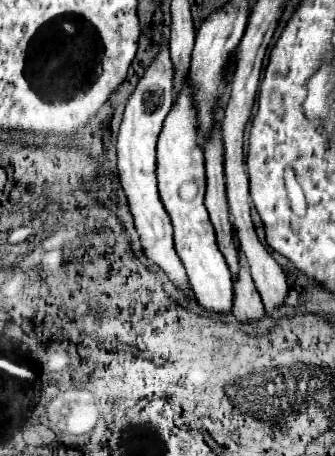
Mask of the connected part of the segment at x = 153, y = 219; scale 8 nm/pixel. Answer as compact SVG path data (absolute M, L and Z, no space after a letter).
M164 49L152 65L146 69L142 79L138 81L134 93L130 95L118 135L118 173L120 173L120 183L126 193L130 213L134 217L134 227L140 235L140 245L144 255L166 273L166 279L184 295L190 297L190 285L188 277L184 271L184 265L180 257L174 251L174 231L172 231L172 221L160 203L158 195L158 183L156 183L156 143L158 135L162 131L164 119L172 109L172 61L168 57L168 49Z

